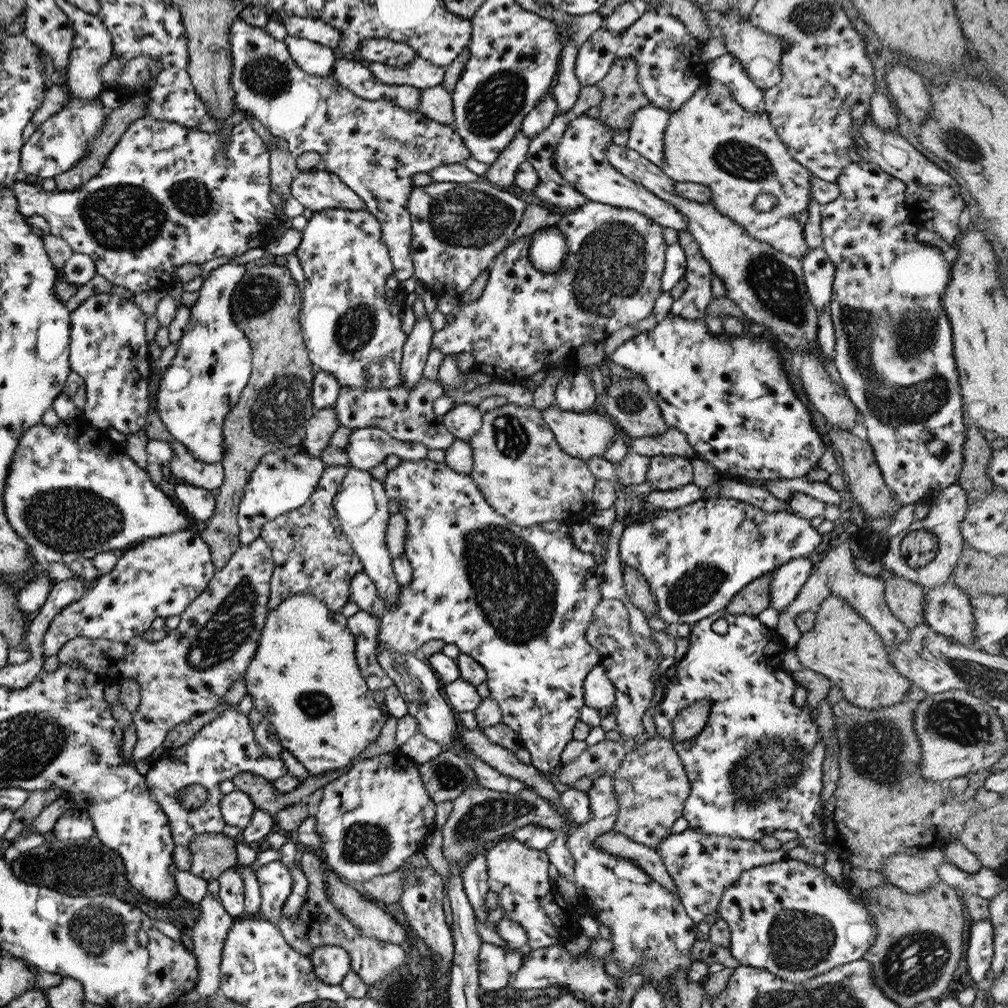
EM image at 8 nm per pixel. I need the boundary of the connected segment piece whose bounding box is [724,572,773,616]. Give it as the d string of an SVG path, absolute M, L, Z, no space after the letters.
M773 572L758 576L749 584L745 584L725 605L726 612L733 615L756 616L769 607L769 581L773 577L772 574Z

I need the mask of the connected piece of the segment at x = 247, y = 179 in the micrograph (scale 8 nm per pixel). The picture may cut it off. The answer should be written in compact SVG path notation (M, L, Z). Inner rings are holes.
M149 116L137 118L129 125L125 131L121 133L118 142L113 149L107 154L105 161L101 165L101 169L97 174L85 184L72 191L60 191L56 188L45 191L41 185L32 184L31 182L22 183L21 181L13 184L12 193L17 201L17 211L19 215L23 215L25 224L29 225L29 229L39 236L53 235L61 237L71 247L72 252L83 253L91 259L95 267L95 274L105 277L108 282L113 285L125 288L132 294L157 289L158 291L170 289L174 282L177 282L173 271L183 264L203 264L211 258L217 256L233 257L243 254L249 248L256 246L264 246L273 236L274 230L278 225L277 214L275 208L268 200L270 191L269 180L269 153L266 151L264 144L259 135L249 126L247 120L243 118L237 125L231 127L230 140L221 143L217 134L209 134L202 131L189 129L180 124L155 120Z

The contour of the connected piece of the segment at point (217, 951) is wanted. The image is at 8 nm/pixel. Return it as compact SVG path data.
M209 891L201 898L198 905L199 916L197 916L191 928L191 938L193 941L192 953L197 961L199 977L192 995L200 999L219 993L221 947L224 946L225 935L227 935L227 929L231 926L232 917L225 912L225 909L219 903L219 899Z

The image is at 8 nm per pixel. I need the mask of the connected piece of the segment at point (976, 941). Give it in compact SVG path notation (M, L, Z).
M988 919L970 924L965 952L968 977L974 982L982 981L993 957L993 926Z

